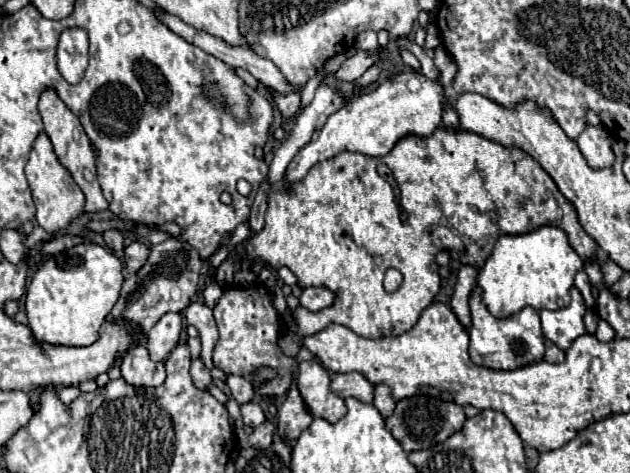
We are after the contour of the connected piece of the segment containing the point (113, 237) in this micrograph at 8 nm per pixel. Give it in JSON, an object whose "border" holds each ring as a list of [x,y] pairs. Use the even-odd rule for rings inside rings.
{"border":[[[118,229],[104,231],[102,239],[104,239],[104,243],[106,243],[108,249],[112,249],[114,253],[122,253],[122,249],[124,249],[124,237],[122,237],[122,233]]]}

